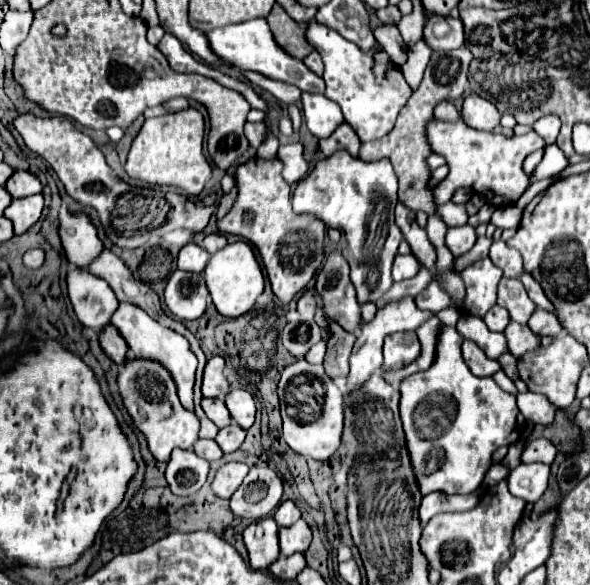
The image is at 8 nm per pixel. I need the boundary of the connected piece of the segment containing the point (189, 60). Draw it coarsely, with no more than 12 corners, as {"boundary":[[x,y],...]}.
{"boundary":[[172,33],[158,49],[178,73],[212,77],[244,95],[252,107],[266,111],[266,101],[248,83],[196,61]]}

